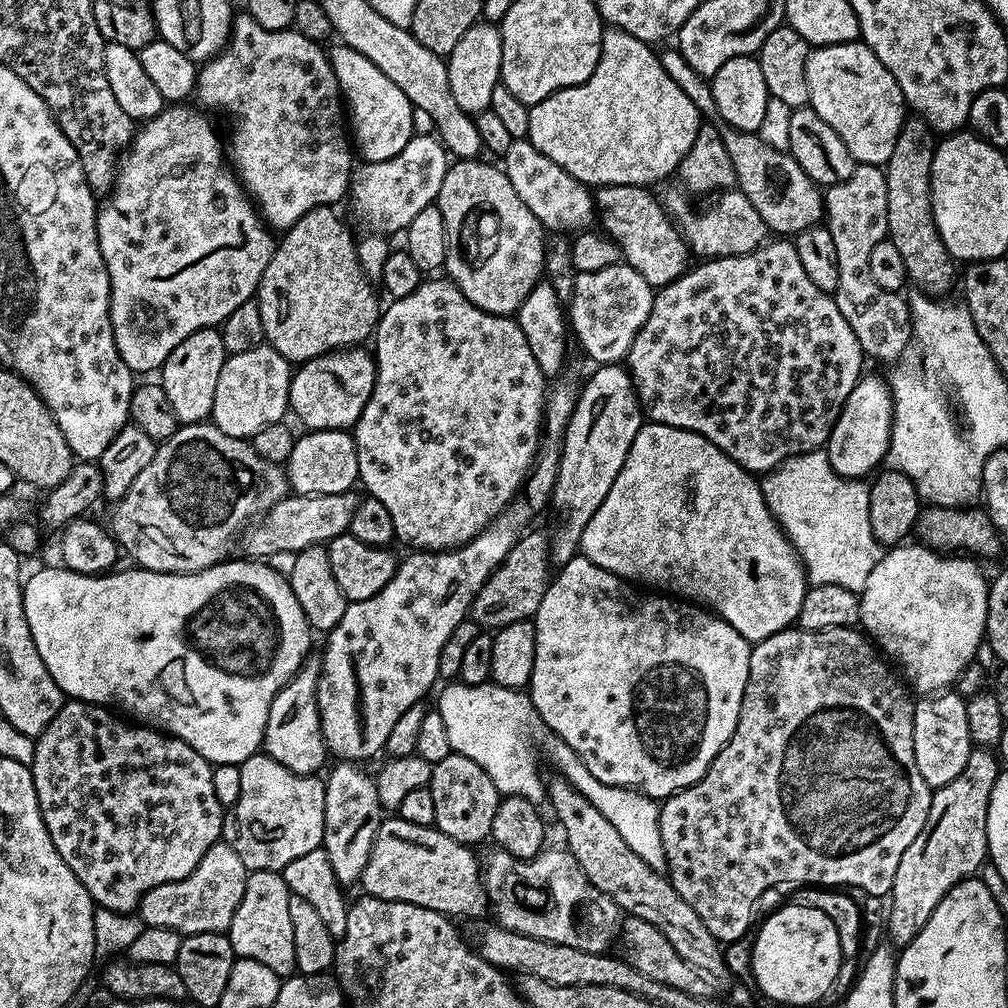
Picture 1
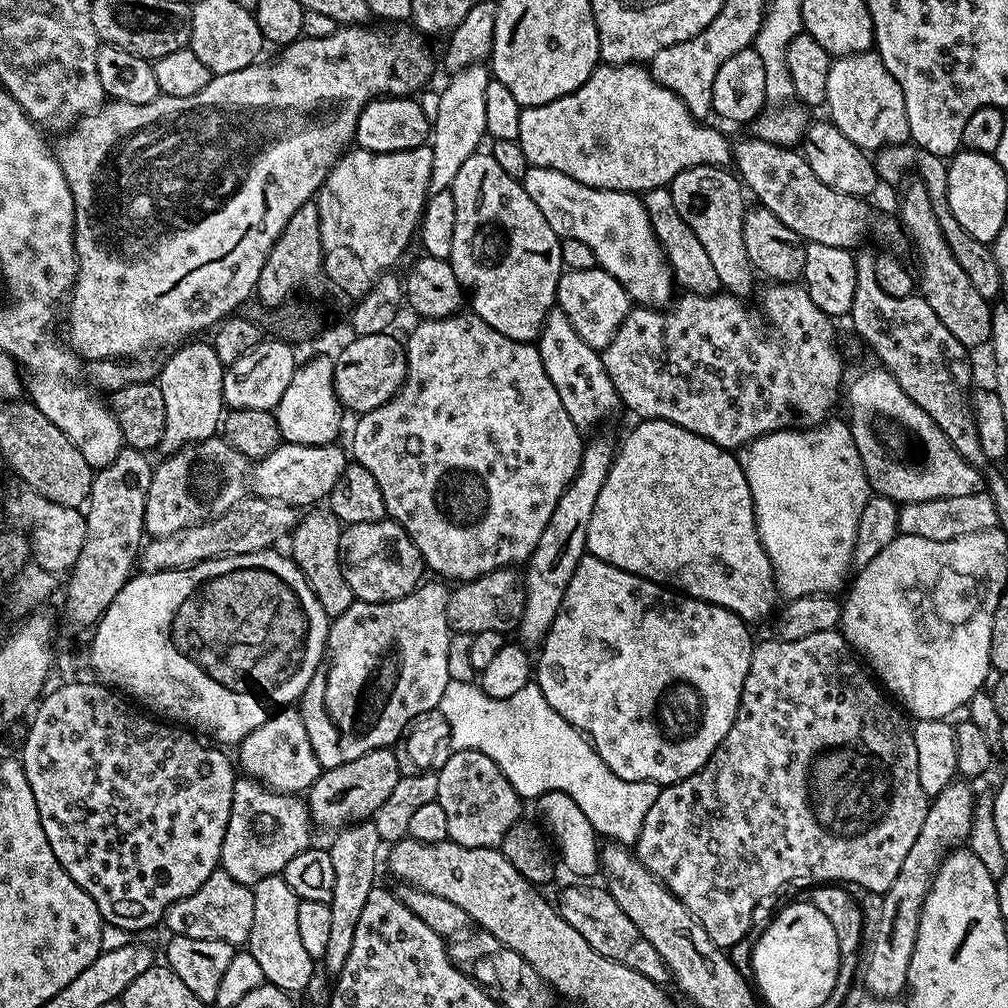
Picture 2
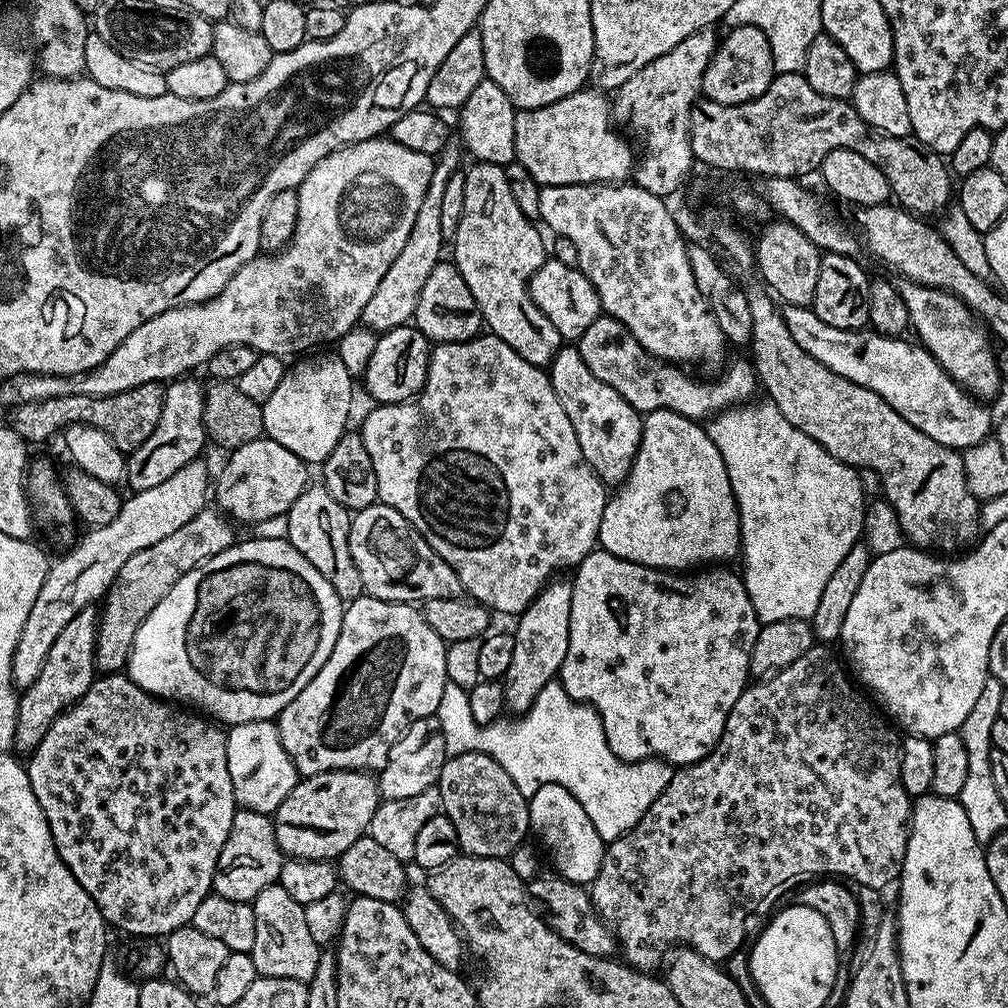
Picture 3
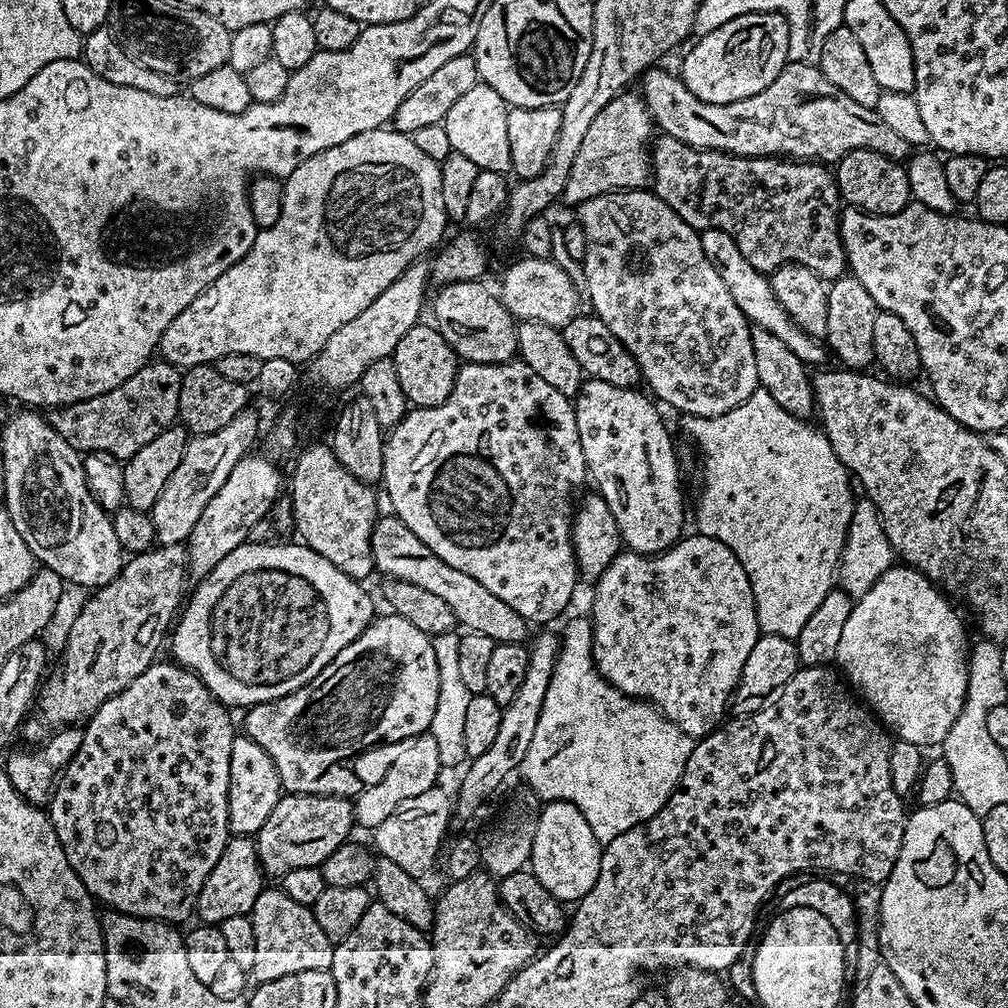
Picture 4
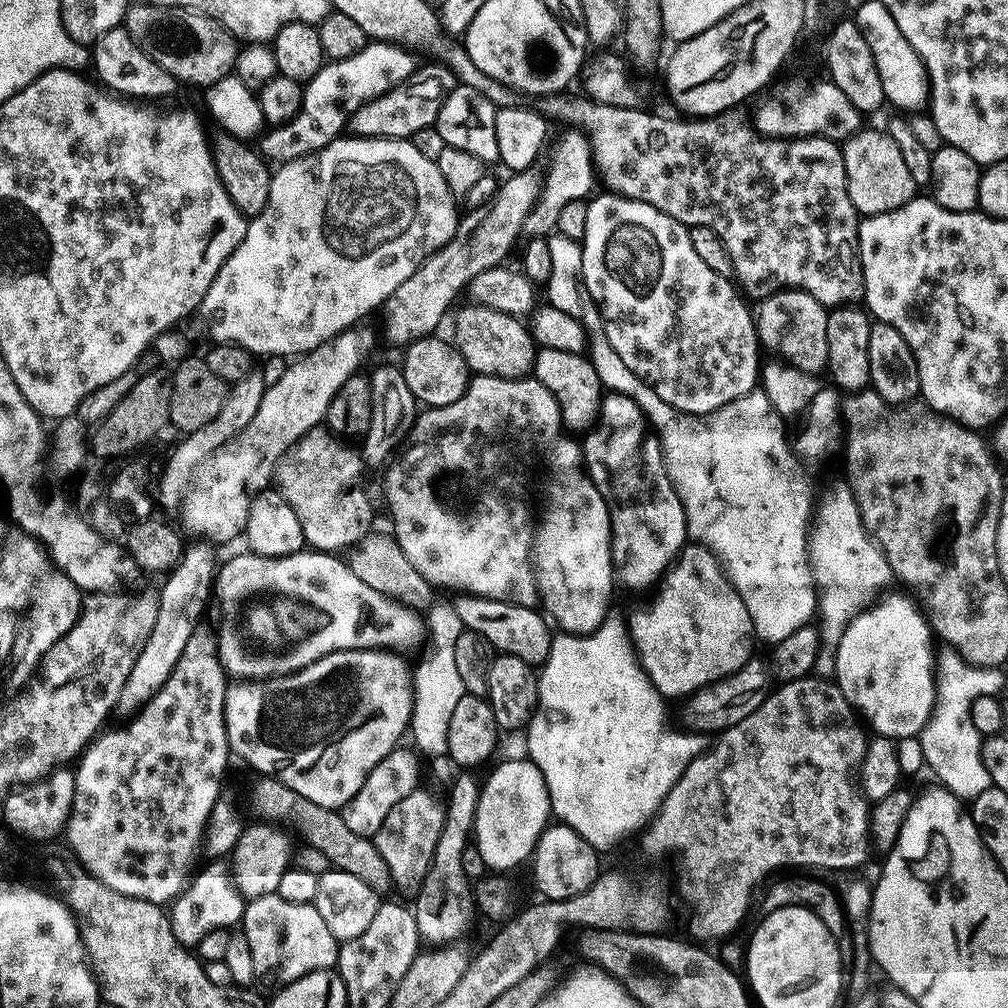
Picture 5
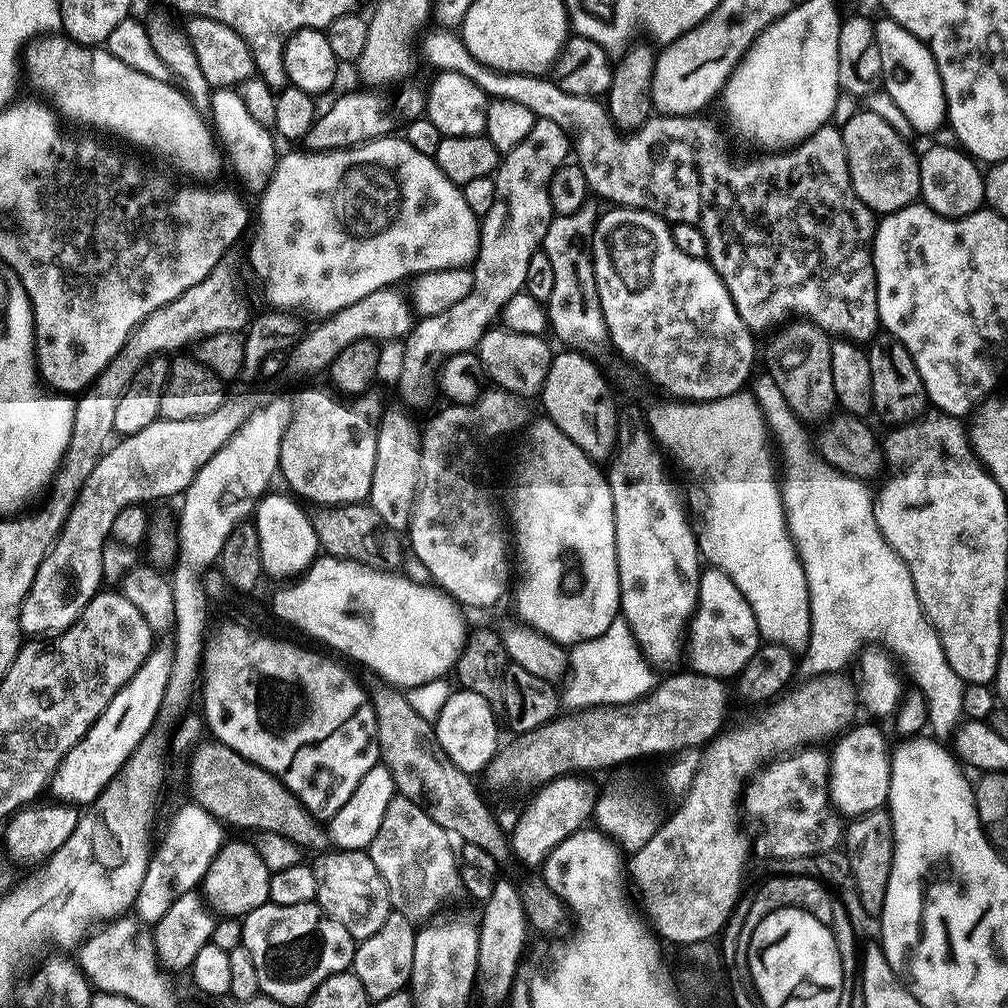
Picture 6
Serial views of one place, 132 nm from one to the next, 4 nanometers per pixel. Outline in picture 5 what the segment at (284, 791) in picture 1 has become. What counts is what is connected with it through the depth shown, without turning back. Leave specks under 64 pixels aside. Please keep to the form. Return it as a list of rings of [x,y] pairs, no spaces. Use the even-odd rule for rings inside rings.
[[[220,862],[210,864],[212,865],[205,872],[200,872],[193,878],[189,888],[187,885],[175,897],[170,908],[172,930],[176,935],[177,942],[185,946],[199,945],[200,940],[206,938],[206,934],[210,934],[210,930],[215,928],[231,929],[232,924],[239,925],[244,919],[246,901],[233,887],[229,869],[225,865],[223,868]]]

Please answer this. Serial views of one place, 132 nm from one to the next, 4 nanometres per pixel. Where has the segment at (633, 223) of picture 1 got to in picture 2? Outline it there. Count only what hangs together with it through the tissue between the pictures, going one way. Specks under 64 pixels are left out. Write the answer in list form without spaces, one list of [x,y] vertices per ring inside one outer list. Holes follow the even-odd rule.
[[[667,187],[651,188],[643,193],[642,201],[646,214],[649,215],[650,226],[661,246],[663,257],[672,272],[672,279],[677,285],[684,287],[685,293],[694,296],[715,296],[721,291],[720,279],[714,270],[714,265],[706,254],[702,242],[694,235],[694,230],[682,222],[678,209],[674,206],[674,198]]]

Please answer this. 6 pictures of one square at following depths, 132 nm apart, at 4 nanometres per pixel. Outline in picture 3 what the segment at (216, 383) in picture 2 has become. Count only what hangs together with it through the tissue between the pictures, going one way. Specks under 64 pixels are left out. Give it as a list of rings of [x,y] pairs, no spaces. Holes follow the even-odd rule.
[[[177,378],[164,389],[164,401],[162,402],[162,418],[158,418],[158,426],[154,426],[154,434],[142,442],[127,457],[128,471],[126,484],[132,492],[150,490],[154,486],[166,482],[166,478],[178,474],[182,466],[186,466],[201,455],[206,437],[204,434],[204,384],[196,378]]]

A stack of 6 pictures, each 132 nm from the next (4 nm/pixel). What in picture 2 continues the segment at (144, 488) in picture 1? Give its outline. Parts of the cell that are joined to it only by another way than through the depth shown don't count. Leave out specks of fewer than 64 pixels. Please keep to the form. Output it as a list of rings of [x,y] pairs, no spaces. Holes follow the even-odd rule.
[[[219,435],[210,437],[197,444],[190,444],[178,452],[165,455],[161,464],[155,465],[152,481],[146,494],[146,510],[144,511],[144,530],[149,537],[169,536],[183,528],[213,520],[232,509],[239,500],[245,499],[250,484],[250,461],[234,446],[230,446]]]

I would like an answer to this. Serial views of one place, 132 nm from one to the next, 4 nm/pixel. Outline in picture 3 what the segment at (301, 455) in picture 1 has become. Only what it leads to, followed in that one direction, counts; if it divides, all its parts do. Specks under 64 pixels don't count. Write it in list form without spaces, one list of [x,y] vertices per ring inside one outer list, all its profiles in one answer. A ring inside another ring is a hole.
[[[261,438],[254,442],[246,442],[246,446],[238,446],[227,453],[228,461],[220,472],[220,477],[214,480],[214,500],[219,511],[233,521],[241,520],[244,524],[260,524],[263,520],[272,520],[275,516],[283,517],[294,506],[294,502],[309,487],[309,465],[301,461],[298,456],[286,450],[285,446],[269,438]]]

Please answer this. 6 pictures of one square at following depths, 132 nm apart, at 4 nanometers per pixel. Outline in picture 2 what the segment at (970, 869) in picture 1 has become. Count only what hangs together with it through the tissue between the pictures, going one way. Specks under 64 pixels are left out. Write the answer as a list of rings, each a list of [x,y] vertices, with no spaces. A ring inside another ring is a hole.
[[[953,782],[946,786],[946,790],[931,797],[926,822],[922,822],[922,830],[918,830],[918,838],[914,838],[914,846],[910,846],[902,862],[902,870],[898,870],[898,878],[894,878],[894,886],[883,893],[878,935],[874,938],[874,946],[866,949],[868,961],[864,964],[864,984],[872,991],[869,993],[873,997],[894,1000],[905,995],[910,958],[914,954],[920,911],[926,894],[944,857],[957,846],[963,845],[972,830],[978,799],[977,793],[972,793],[972,787],[968,782]]]

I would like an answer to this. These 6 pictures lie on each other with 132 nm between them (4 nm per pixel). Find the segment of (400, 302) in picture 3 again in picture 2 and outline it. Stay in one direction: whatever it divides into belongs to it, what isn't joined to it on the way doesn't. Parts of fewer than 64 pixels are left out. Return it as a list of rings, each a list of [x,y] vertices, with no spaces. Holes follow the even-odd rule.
[[[487,63],[471,64],[461,72],[451,73],[448,85],[436,100],[436,116],[431,117],[430,147],[432,165],[430,166],[429,193],[446,192],[451,189],[454,174],[481,147],[486,140],[486,86],[490,79]]]

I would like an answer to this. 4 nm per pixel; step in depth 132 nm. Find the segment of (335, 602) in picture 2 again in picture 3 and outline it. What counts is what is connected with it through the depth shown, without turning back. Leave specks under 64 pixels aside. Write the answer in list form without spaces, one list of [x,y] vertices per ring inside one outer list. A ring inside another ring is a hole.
[[[316,482],[305,488],[304,493],[290,506],[286,514],[288,520],[288,533],[286,539],[289,544],[334,586],[334,590],[339,594],[341,600],[351,602],[357,600],[359,596],[365,595],[362,586],[362,574],[358,574],[358,566],[354,566],[354,558],[350,558],[350,526],[352,516],[348,509],[342,507],[324,489],[323,483]]]

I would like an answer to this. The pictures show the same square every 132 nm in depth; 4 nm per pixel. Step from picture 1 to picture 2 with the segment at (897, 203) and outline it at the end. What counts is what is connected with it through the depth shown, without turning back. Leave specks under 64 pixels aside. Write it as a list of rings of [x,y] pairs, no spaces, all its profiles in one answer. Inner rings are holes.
[[[919,178],[905,183],[905,190],[900,200],[898,219],[905,237],[910,242],[916,258],[916,277],[918,290],[944,324],[944,327],[969,350],[984,347],[991,341],[991,303],[982,298],[982,294],[971,285],[970,278],[963,273],[962,266],[950,250],[944,231],[937,220],[936,208],[933,206],[924,181]]]

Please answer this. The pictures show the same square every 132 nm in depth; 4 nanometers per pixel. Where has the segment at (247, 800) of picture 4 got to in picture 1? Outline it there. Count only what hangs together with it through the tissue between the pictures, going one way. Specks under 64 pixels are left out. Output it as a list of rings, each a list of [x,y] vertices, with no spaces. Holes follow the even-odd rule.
[[[309,655],[290,682],[275,695],[270,705],[270,714],[267,716],[267,726],[264,731],[262,748],[265,755],[282,762],[288,770],[293,770],[303,776],[319,773],[325,767],[326,758],[328,759],[317,704],[317,682],[320,680],[321,663],[319,655]]]

